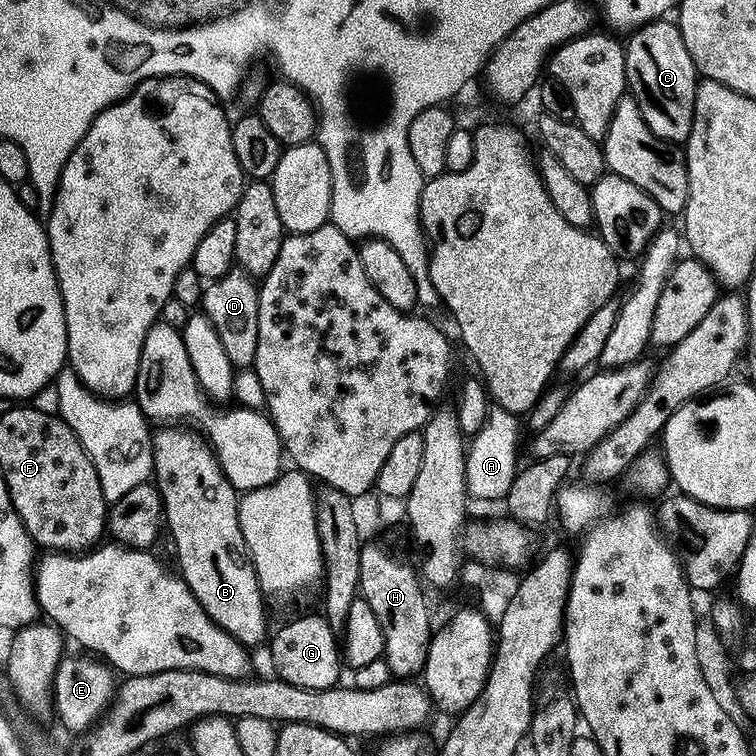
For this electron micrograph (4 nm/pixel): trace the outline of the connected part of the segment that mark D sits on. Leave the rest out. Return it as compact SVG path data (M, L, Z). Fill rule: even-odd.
M238 266L218 280L205 287L202 301L202 315L218 330L218 338L230 358L233 369L251 369L256 362L258 350L258 298L260 290L257 281Z

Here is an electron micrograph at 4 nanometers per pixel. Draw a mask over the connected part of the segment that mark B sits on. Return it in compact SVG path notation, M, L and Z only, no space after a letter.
M160 426L152 433L154 484L160 492L166 532L172 535L172 544L176 547L176 560L180 563L179 575L194 594L194 598L198 598L204 613L219 628L226 630L226 634L245 646L260 644L263 640L265 643L270 632L268 616L264 613L266 596L260 589L259 578L256 577L242 530L239 529L238 493L224 477L224 471L211 444L199 431L191 432L188 428L191 427Z

